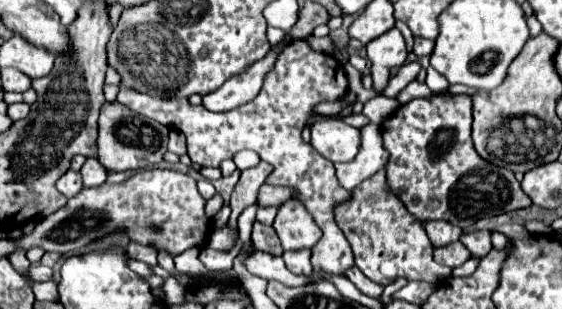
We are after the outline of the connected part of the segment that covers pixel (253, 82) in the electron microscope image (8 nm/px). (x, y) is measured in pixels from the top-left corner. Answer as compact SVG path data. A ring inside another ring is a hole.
M286 41L274 45L266 57L262 57L260 61L248 65L248 69L244 69L242 73L230 77L222 87L218 87L216 91L204 95L204 105L210 111L230 111L236 109L240 105L246 105L250 99L256 97L256 93L262 89L264 77L274 69L274 63L278 59L278 55L282 53Z

